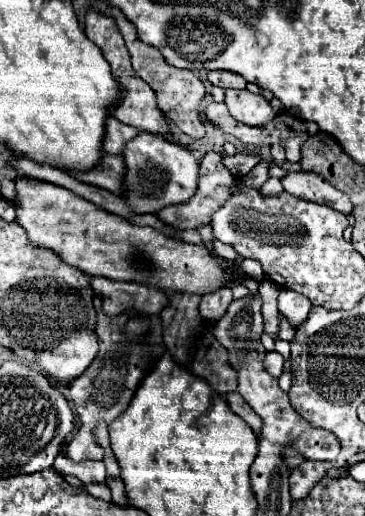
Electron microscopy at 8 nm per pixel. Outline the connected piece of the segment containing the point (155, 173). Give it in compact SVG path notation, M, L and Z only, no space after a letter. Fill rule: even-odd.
M139 131L137 137L133 137L123 147L123 159L125 159L125 177L123 177L121 199L135 213L139 213L139 215L153 213L155 215L163 207L185 203L195 195L199 163L187 147L175 145L161 135L151 135L151 133Z

